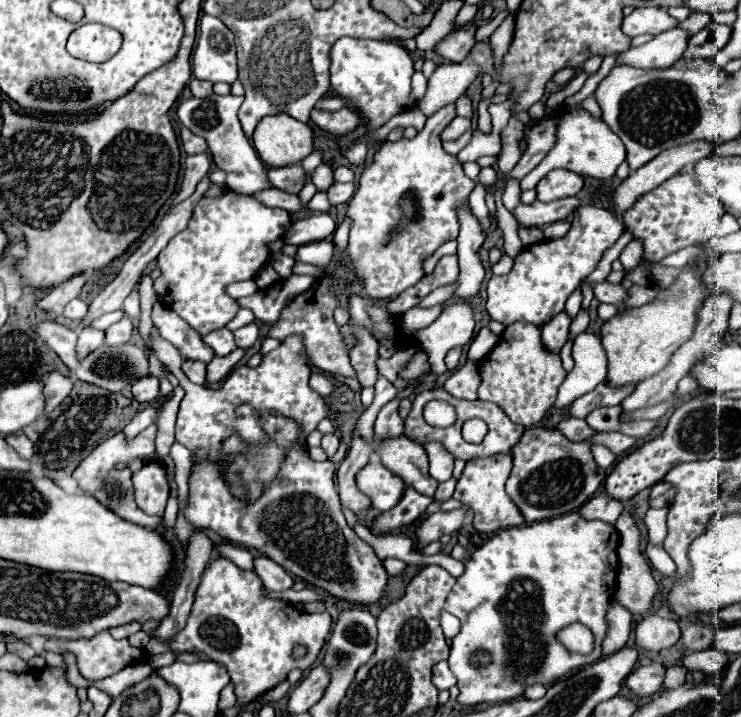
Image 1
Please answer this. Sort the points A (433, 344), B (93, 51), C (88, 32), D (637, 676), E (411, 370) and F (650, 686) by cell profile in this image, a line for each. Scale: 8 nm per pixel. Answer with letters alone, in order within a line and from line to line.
A
B C
D F
E

